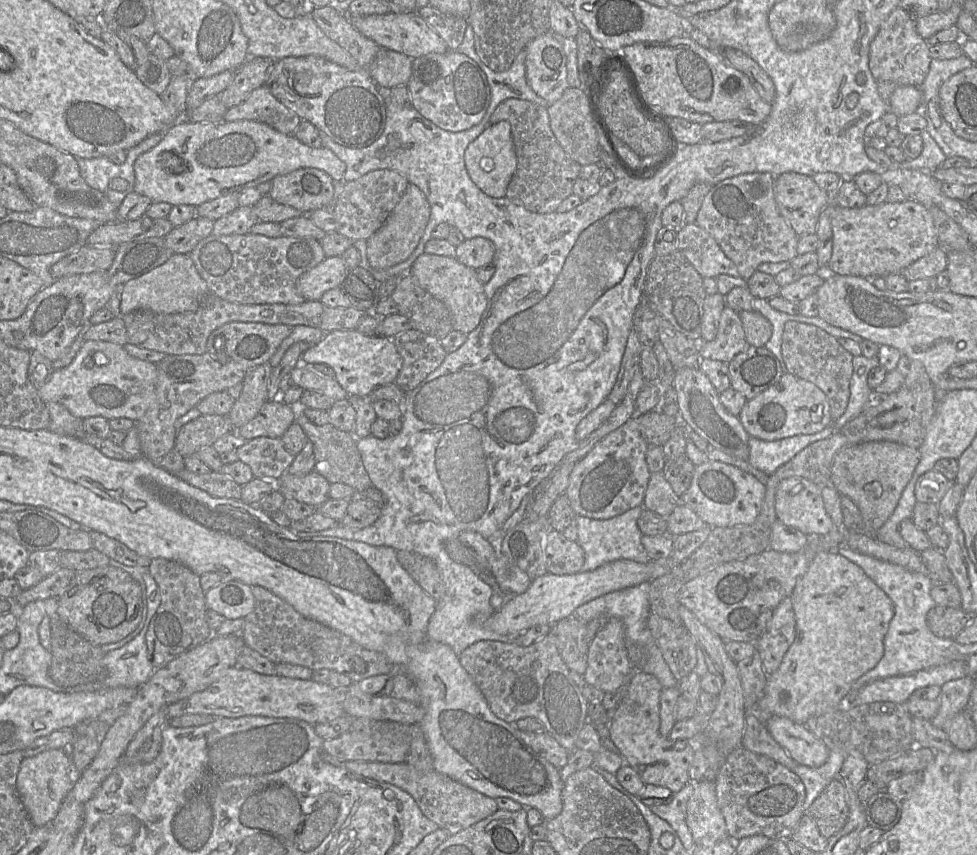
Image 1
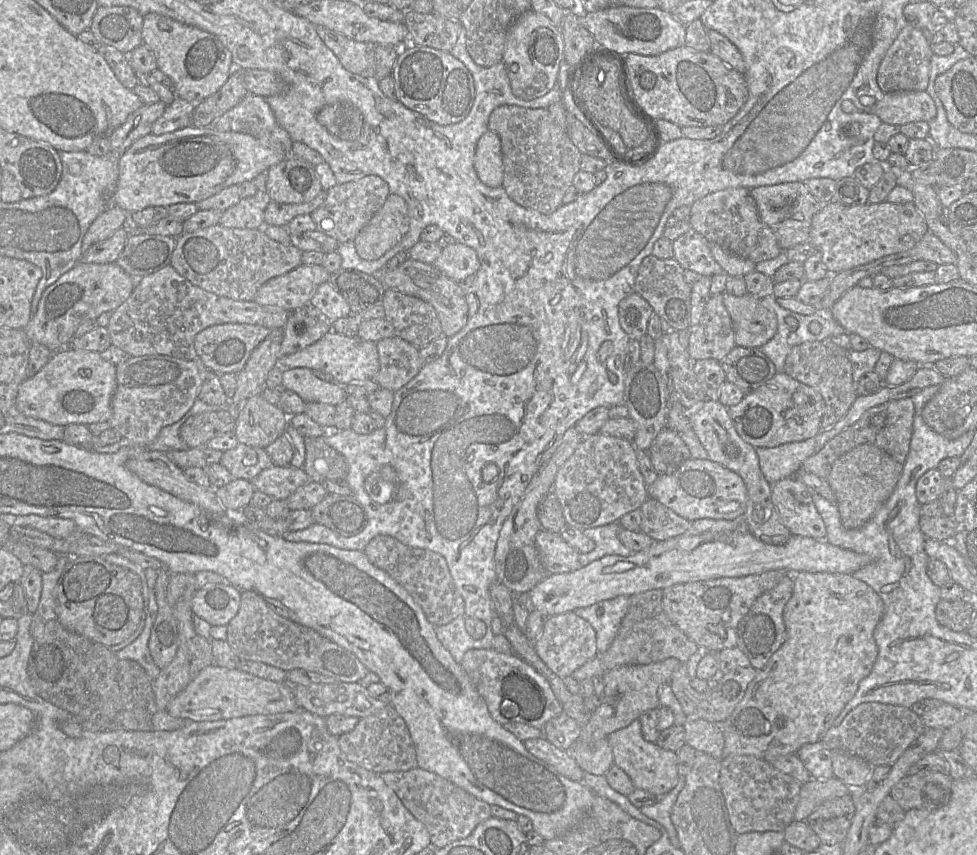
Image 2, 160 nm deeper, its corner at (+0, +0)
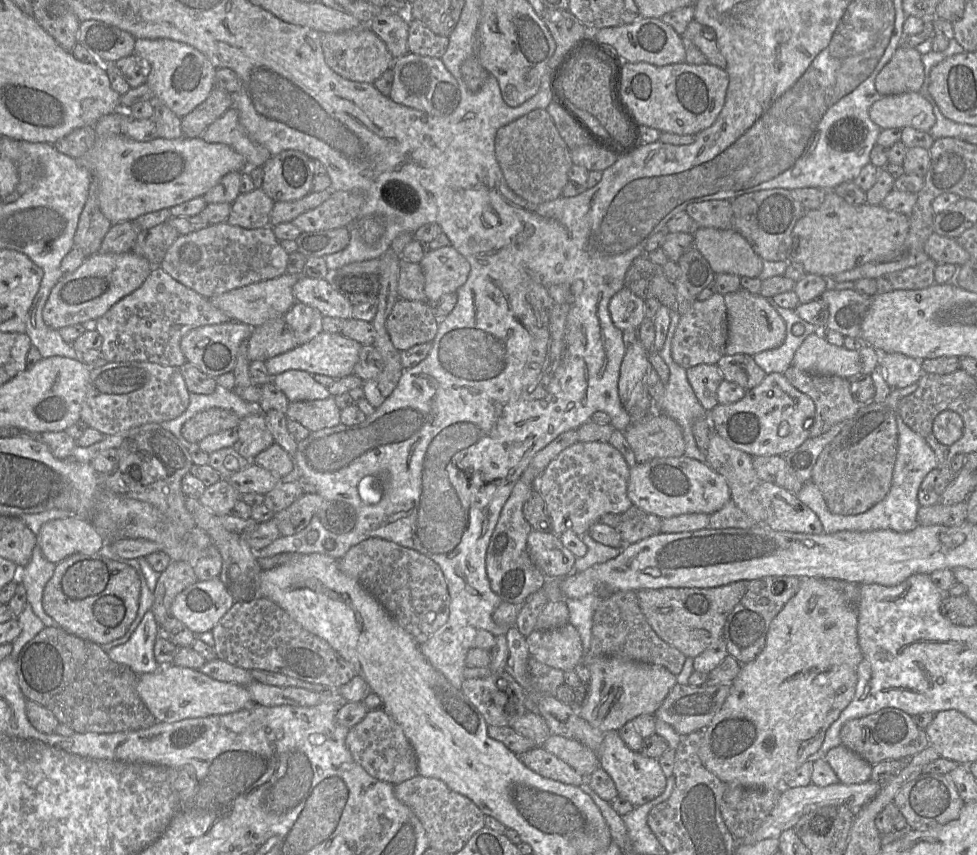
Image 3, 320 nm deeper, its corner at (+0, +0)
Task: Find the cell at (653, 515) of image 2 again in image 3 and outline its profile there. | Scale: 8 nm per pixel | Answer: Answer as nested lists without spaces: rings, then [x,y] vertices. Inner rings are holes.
[[[635,505],[621,514],[621,520],[615,528],[624,544],[632,544],[660,533],[662,519],[643,511]]]

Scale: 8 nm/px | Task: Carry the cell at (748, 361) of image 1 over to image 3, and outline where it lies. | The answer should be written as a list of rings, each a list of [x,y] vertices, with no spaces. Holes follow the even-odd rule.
[[[748,354],[723,355],[716,365],[724,380],[734,382],[745,390],[759,385],[767,374]]]

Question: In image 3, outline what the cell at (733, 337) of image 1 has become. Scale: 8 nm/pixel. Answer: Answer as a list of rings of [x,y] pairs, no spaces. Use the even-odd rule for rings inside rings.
[[[714,293],[706,300],[696,300],[680,316],[671,342],[672,359],[685,369],[698,364],[717,364],[719,359],[725,355],[727,338],[728,322],[724,295]]]

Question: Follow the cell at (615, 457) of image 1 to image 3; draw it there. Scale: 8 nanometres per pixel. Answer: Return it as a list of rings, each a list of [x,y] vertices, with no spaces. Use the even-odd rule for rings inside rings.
[[[576,442],[563,450],[548,464],[536,481],[536,490],[544,499],[552,520],[552,533],[560,536],[565,531],[572,531],[581,535],[604,514],[623,514],[632,506],[627,495],[629,473],[630,467],[623,456],[609,442]]]

